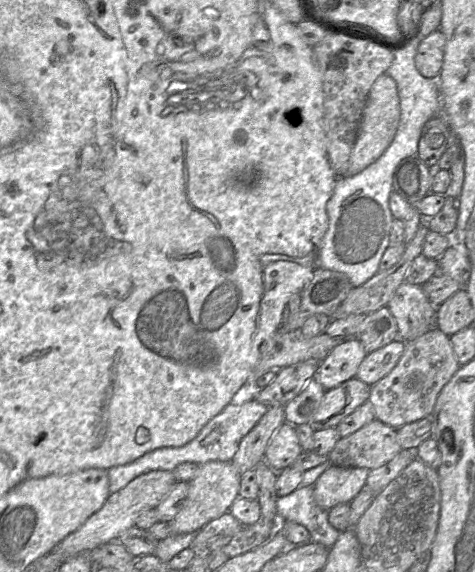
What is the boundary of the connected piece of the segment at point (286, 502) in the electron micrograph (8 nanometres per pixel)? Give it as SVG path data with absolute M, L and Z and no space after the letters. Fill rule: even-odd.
M313 486L299 487L276 502L277 514L286 521L293 521L307 528L311 540L330 549L341 532L332 527L328 510L321 508L314 499Z

